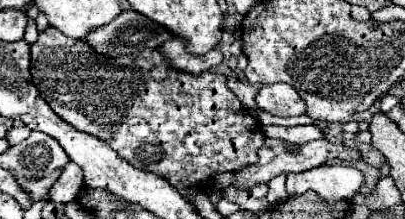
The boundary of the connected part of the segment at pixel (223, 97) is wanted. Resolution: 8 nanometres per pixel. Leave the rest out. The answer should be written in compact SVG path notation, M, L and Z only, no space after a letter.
M48 27L32 45L30 73L40 95L58 117L70 123L76 131L104 139L124 161L164 177L186 197L188 189L206 191L216 173L234 173L256 163L256 151L264 145L260 123L248 115L238 97L226 87L224 75L190 75L174 71L158 49L146 49L140 55L132 55L128 67L122 67L114 59L96 55L82 39L66 37L58 29Z

